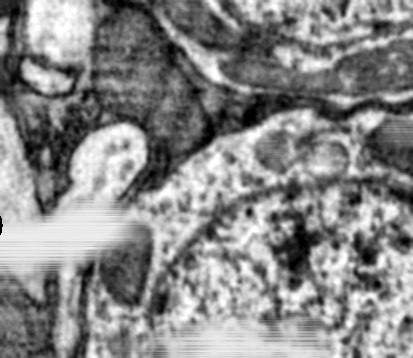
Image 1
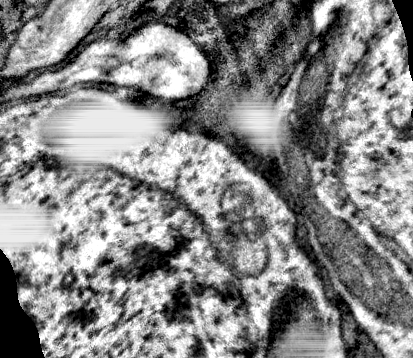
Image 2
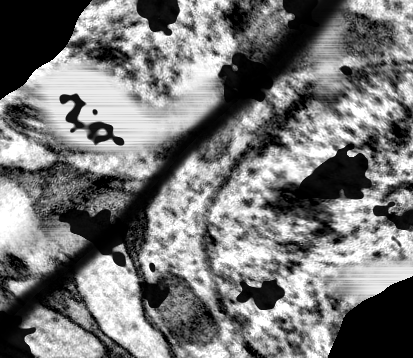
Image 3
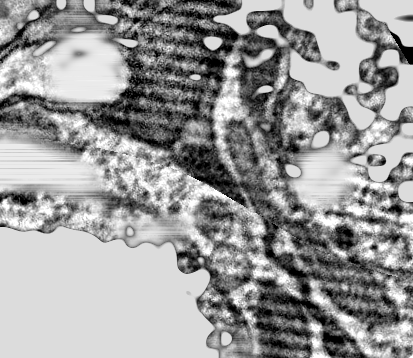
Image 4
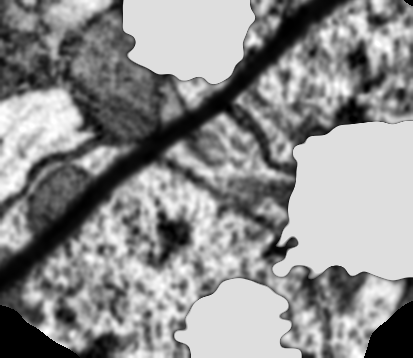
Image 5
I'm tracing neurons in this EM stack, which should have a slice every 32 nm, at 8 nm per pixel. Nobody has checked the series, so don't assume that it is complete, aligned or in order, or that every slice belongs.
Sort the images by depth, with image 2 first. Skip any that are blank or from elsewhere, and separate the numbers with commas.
2, 1, 4, 3, 5

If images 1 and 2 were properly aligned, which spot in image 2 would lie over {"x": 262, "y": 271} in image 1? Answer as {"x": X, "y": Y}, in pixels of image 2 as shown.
{"x": 116, "y": 243}

